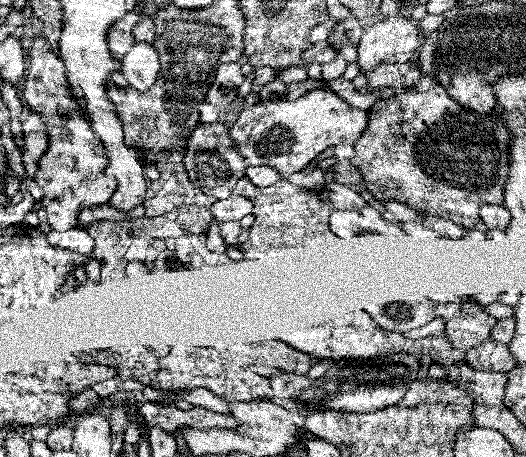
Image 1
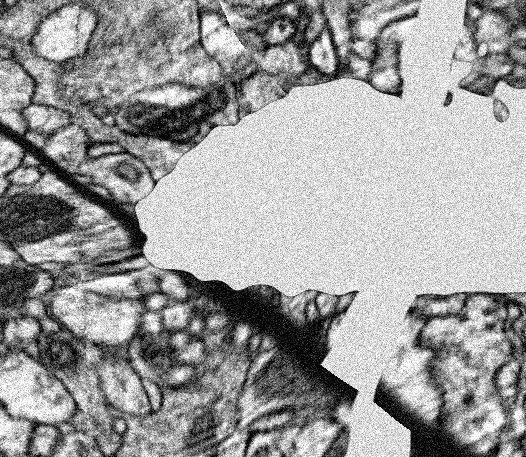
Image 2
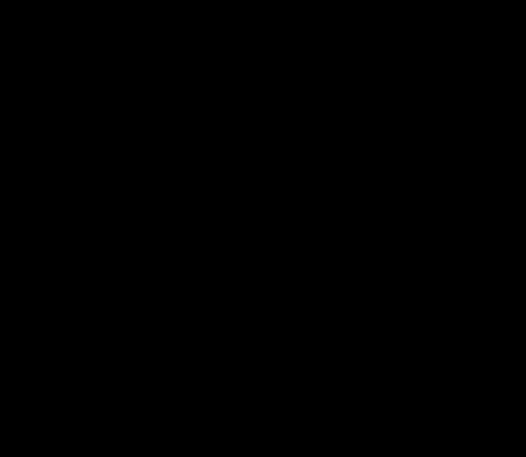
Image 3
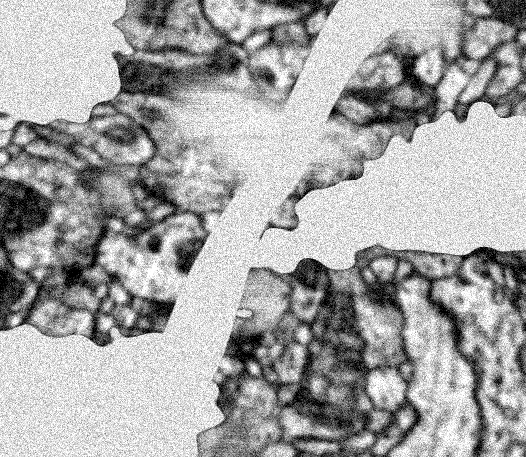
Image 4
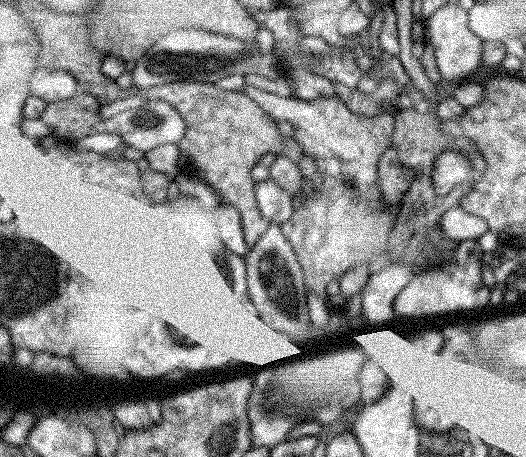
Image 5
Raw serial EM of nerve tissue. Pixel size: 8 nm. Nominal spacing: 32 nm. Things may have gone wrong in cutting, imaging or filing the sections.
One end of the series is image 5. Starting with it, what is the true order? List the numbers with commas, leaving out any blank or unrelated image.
5, 1, 2, 4

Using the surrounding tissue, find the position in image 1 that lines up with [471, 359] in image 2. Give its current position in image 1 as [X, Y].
[70, 162]

